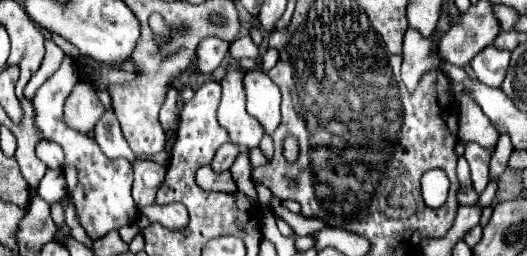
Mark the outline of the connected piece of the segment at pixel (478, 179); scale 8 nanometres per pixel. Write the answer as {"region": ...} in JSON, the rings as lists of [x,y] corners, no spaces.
{"region":[[[466,144],[466,150],[464,150],[464,156],[470,164],[470,172],[472,172],[472,184],[474,184],[474,190],[480,194],[486,184],[488,184],[488,164],[490,164],[490,158],[494,154],[495,147],[482,148],[480,144]]]}

